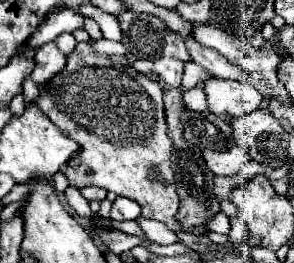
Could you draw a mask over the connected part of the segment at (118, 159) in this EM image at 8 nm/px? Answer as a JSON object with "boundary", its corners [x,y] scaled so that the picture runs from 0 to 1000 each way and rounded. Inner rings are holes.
{"boundary":[[[276,160],[228,221],[221,266],[173,304],[160,350],[119,395],[221,517],[276,555],[221,646],[241,707],[344,707],[405,745],[452,753],[480,776],[500,829],[554,844],[595,890],[616,878],[595,837],[609,745],[582,646],[588,555],[568,517],[554,342],[534,312],[439,251],[418,266],[371,213],[330,205],[303,160]]]}

